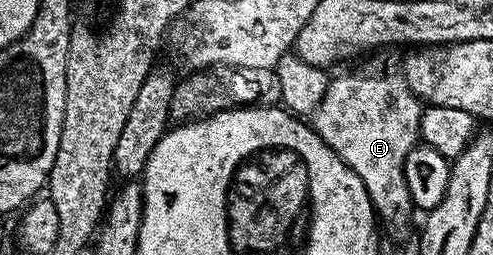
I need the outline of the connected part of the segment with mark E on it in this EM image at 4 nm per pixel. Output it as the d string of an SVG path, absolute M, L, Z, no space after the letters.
M343 74L340 78L332 77L327 84L325 96L313 108L310 115L310 125L314 126L317 136L329 144L337 156L365 184L369 192L371 207L375 210L380 219L383 218L392 226L393 229L399 230L411 218L413 203L409 196L409 188L405 184L405 156L420 141L419 125L425 106L418 94L415 94L407 86L406 78L391 74Z

